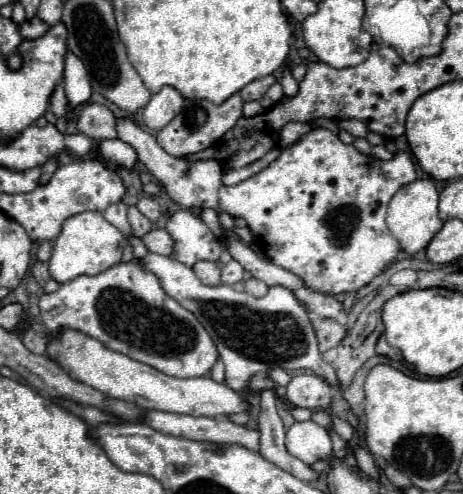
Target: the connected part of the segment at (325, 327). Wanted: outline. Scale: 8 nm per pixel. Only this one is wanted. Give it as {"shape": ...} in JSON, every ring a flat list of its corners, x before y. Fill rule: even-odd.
{"shape":[[312,317,312,327,316,331,316,337,318,337,318,345,320,345,320,351,328,351,332,347,336,347,344,335,346,335,346,329,336,321,336,319,322,319,322,317]]}

